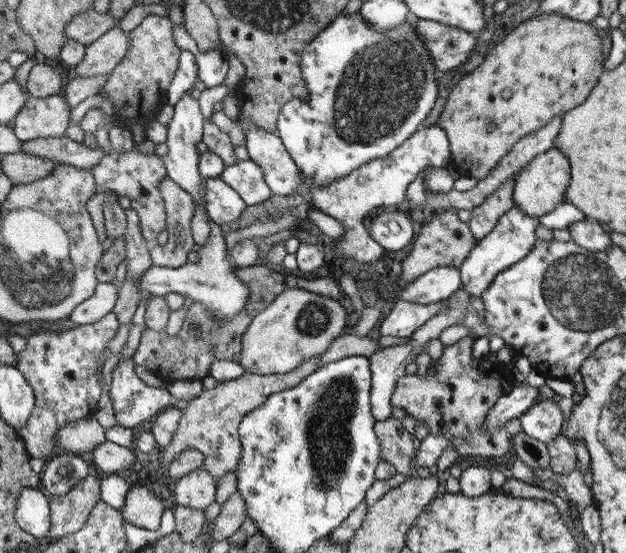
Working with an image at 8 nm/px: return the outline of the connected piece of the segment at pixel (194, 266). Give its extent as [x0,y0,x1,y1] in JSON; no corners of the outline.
[140,95,250,327]

